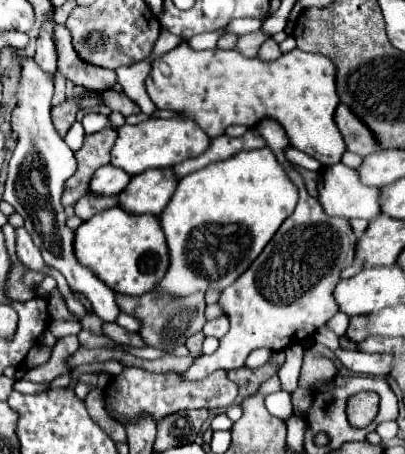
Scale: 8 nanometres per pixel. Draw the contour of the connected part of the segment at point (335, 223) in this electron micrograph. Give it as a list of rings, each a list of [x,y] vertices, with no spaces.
[[[263,120],[257,130],[267,140],[267,146],[275,152],[277,160],[285,166],[293,184],[297,184],[299,204],[289,222],[281,224],[257,260],[253,260],[253,264],[223,290],[219,304],[229,316],[231,330],[221,338],[214,353],[203,355],[185,372],[189,380],[201,380],[201,376],[209,376],[215,370],[241,368],[249,352],[255,348],[277,352],[293,342],[303,342],[307,336],[313,336],[337,314],[339,308],[333,290],[341,270],[347,268],[355,256],[355,236],[349,220],[327,216],[323,206],[309,196],[301,174],[287,160],[285,148],[289,146],[289,138],[285,130],[273,120]]]

